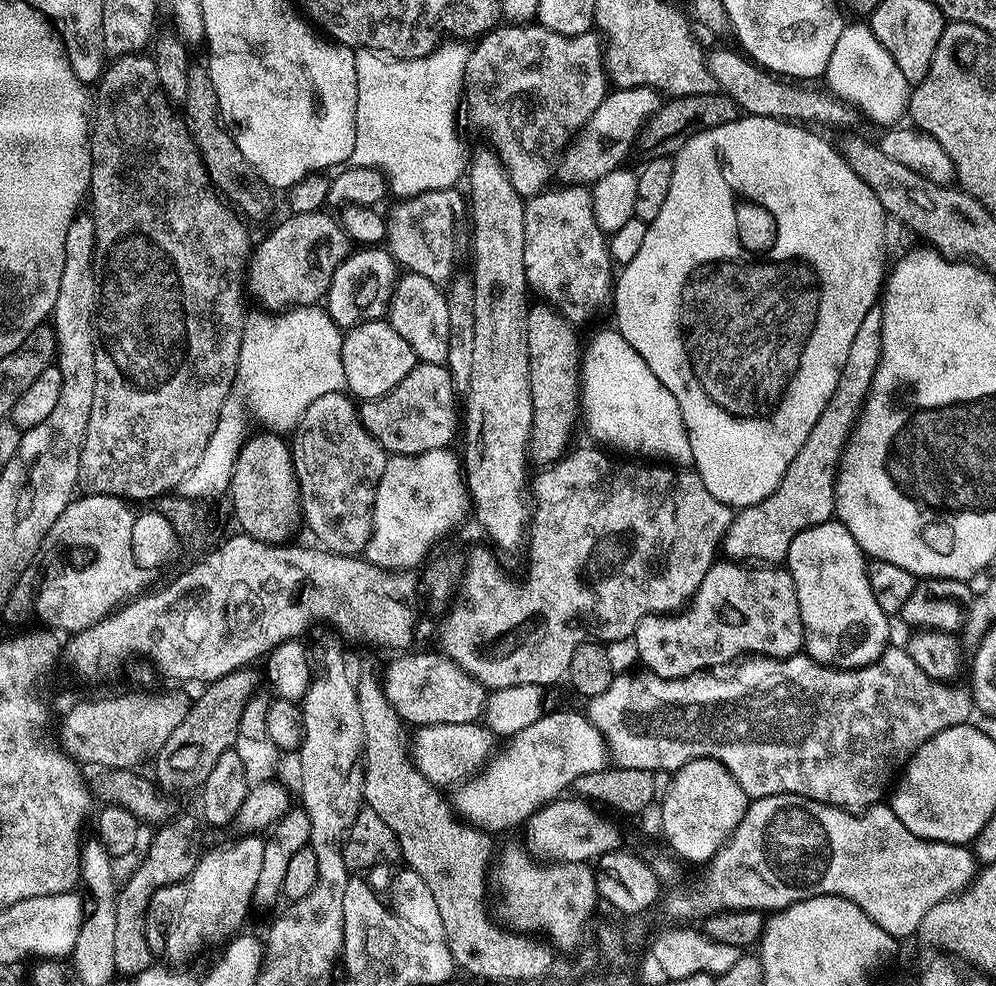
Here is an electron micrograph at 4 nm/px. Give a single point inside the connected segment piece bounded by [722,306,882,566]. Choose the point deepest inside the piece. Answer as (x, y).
(762, 533)

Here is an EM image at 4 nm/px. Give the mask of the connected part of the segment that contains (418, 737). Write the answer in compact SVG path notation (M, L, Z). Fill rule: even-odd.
M483 723L426 724L415 729L410 736L410 755L413 764L432 784L457 785L471 777L489 759L493 751L494 736Z

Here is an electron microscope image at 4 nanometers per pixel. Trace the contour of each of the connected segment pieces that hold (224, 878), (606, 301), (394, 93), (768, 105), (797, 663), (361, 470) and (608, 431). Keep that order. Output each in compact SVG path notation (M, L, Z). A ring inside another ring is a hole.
M244 834L239 837L241 840L236 841L234 844L228 845L226 848L216 848L213 852L208 852L205 856L201 855L197 859L194 870L191 876L188 877L186 881L186 887L188 887L188 893L184 896L184 905L180 908L180 913L176 916L176 925L168 932L168 956L173 960L171 963L176 966L182 966L178 964L188 964L200 951L203 950L207 944L217 944L217 946L223 945L225 942L232 939L233 936L237 935L241 931L240 928L244 924L244 919L248 916L248 908L253 907L252 895L254 894L254 886L258 883L258 874L260 873L262 867L262 850L264 849L264 836L260 834Z
M556 186L556 189L545 190L529 199L524 205L524 269L528 279L528 287L533 293L541 296L545 305L551 306L565 316L573 326L581 326L587 320L592 320L595 316L600 316L604 311L609 311L610 305L614 300L614 261L612 255L608 253L608 241L605 233L600 231L598 222L594 222L594 206L592 205L592 194L584 186Z
M440 48L436 56L427 56L428 60L416 60L416 64L384 64L384 60L376 60L376 56L368 56L368 49L364 55L356 52L356 73L358 74L358 106L356 107L356 137L354 138L354 150L351 163L353 165L369 165L381 171L387 176L387 185L393 197L403 198L417 196L422 192L442 192L455 189L456 183L461 183L466 172L466 152L464 156L464 144L456 133L456 111L461 111L462 97L466 92L464 75L468 63L464 60L465 48Z
M716 48L706 56L710 74L718 82L720 91L726 93L740 107L741 113L750 116L774 116L789 122L808 122L813 116L824 124L840 124L844 120L845 105L827 91L812 88L816 86L796 86L792 89L788 82L781 82L773 73L753 64L743 51L732 48Z
M889 646L884 649L884 655L880 657L879 660L874 661L873 664L867 664L864 668L830 668L823 664L816 663L811 656L807 654L797 654L795 656L785 656L783 658L777 658L774 656L761 656L759 654L749 655L747 658L741 659L739 663L735 665L738 669L740 678L738 682L710 682L710 674L705 675L703 680L699 683L699 687L694 690L693 693L676 691L678 688L677 681L666 680L663 682L658 682L658 678L652 673L646 673L640 670L640 678L638 678L638 684L636 684L636 678L625 678L623 674L617 675L615 679L610 682L610 686L606 690L602 691L602 694L598 694L596 697L589 699L586 706L586 715L589 722L597 730L600 731L605 744L608 746L608 751L610 753L611 759L615 761L617 765L621 768L647 768L649 772L653 774L660 774L660 771L664 771L665 774L671 774L680 768L686 762L691 760L697 760L698 758L714 758L718 762L722 762L726 766L726 770L730 770L730 774L734 774L734 778L738 782L738 786L742 786L744 793L750 797L752 800L761 800L767 796L773 796L774 794L798 794L799 796L811 796L814 800L820 800L823 804L833 804L835 808L847 808L849 810L863 810L870 808L881 803L880 800L889 791L890 785L897 779L898 773L903 769L904 765L907 764L908 759L915 754L916 751L924 745L928 739L934 734L938 734L942 730L946 730L950 726L958 726L959 724L967 724L974 716L974 705L972 702L972 693L967 687L959 688L958 685L954 684L956 682L945 682L942 680L935 680L930 678L922 670L918 670L918 666L914 666L914 658L910 658L907 651L903 647L895 648L895 646ZM752 692L756 694L772 694L776 692L776 708L770 712L766 710L764 714L760 714L760 718L750 718L752 714L744 714L744 710L740 706L742 700L746 700L744 696L752 696ZM698 700L724 700L724 702L732 702L732 700L738 700L738 706L728 706L728 710L732 710L734 714L730 712L720 712L716 710L716 718L720 718L720 726L710 726L708 724L708 732L704 728L704 718L700 718L700 710L698 710ZM666 702L676 702L676 716L666 716L666 724L662 722L656 722L664 728L656 730L652 728L650 732L650 726L648 726L648 736L646 736L646 728L638 734L636 732L636 724L634 724L634 718L626 718L626 716L620 716L624 714L626 710L650 710L650 708L656 708L660 704L666 704Z
M343 391L316 398L300 419L295 436L300 443L298 475L306 526L328 551L344 555L363 553L372 537L377 488L388 453L365 428L355 399Z
M600 332L589 342L588 349L587 344L583 349L579 403L582 405L582 424L588 427L597 445L617 448L620 452L633 452L636 455L633 457L663 462L668 466L692 464L690 438L674 394L670 394L670 390L666 390L666 386L654 378L654 370L646 366L642 354L638 354L638 350L634 350L634 346L630 346L630 342L626 342L626 338L622 338L619 332Z

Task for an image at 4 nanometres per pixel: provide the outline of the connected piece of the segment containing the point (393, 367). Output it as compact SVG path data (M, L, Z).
M387 319L361 320L343 333L342 370L347 391L357 401L378 400L385 396L418 363L414 350Z

